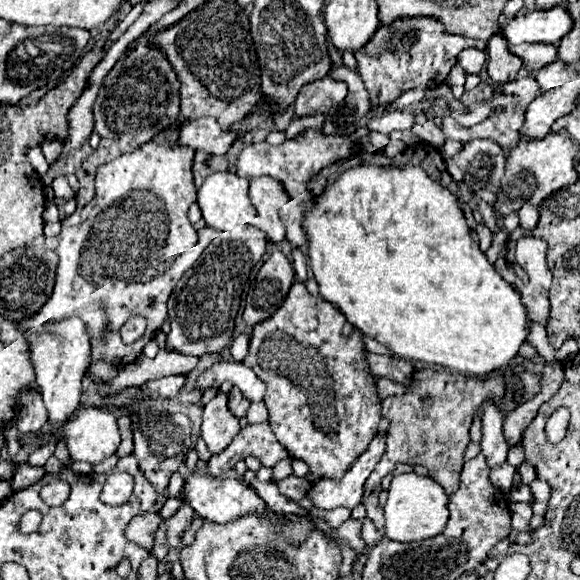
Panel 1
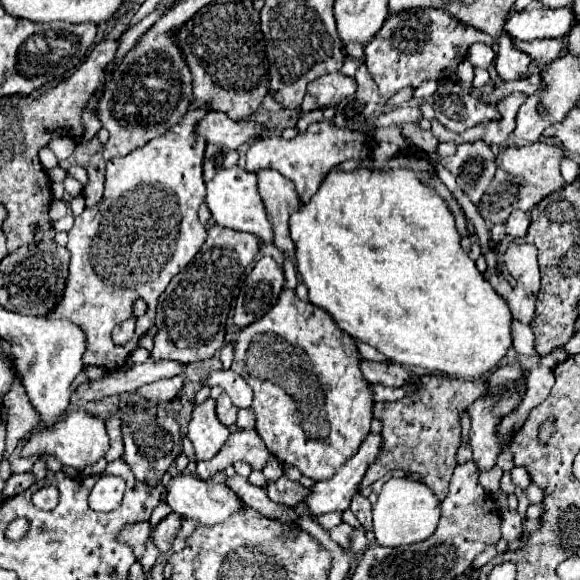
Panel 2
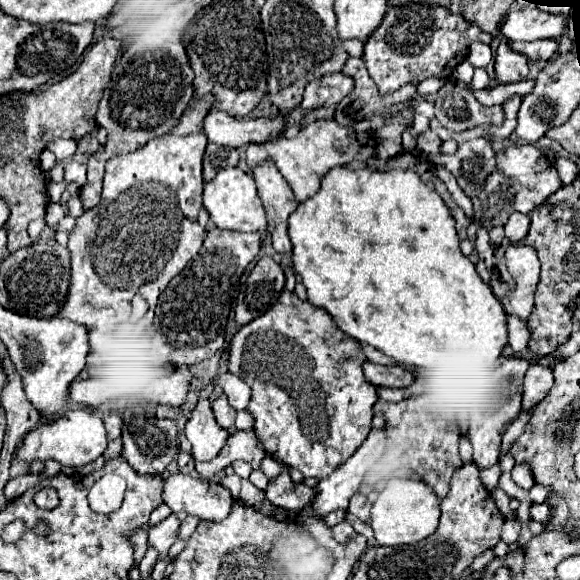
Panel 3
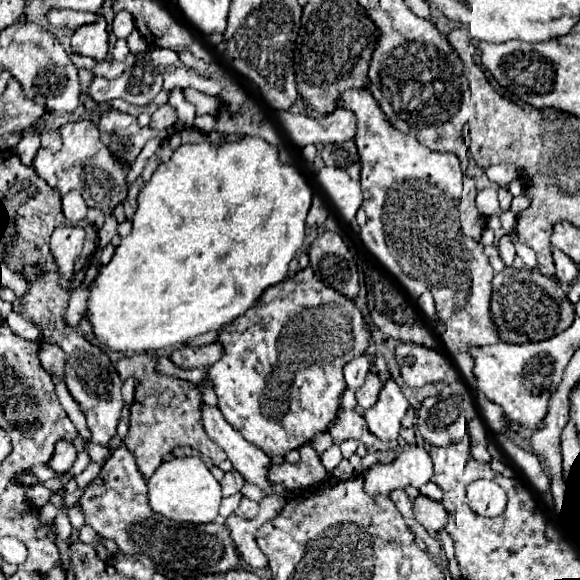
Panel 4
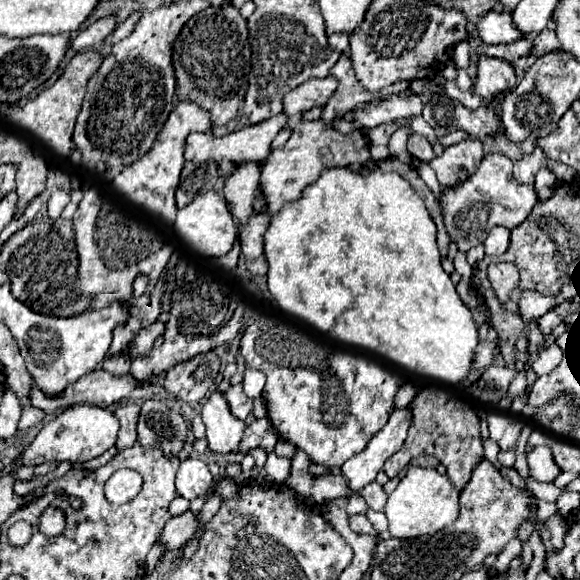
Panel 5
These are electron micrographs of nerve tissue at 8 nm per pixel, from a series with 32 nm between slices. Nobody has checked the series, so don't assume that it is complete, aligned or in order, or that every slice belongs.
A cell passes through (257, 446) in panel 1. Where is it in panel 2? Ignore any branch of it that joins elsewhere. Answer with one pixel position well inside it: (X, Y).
(245, 446)

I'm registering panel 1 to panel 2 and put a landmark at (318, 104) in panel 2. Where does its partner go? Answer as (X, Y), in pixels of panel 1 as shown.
(308, 109)

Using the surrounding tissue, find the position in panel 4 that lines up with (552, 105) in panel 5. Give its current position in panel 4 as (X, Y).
(30, 73)

